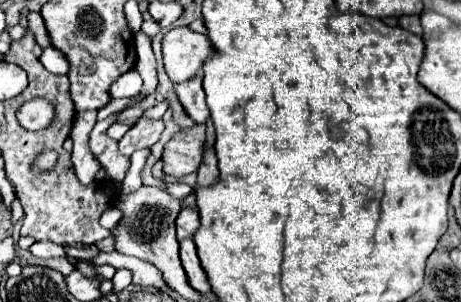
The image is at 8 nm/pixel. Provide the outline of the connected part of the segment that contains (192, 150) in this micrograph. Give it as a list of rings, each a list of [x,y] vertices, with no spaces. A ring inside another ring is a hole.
[[[196,124],[188,130],[180,130],[172,136],[172,140],[164,146],[164,172],[168,176],[186,176],[196,172],[204,154],[204,134],[206,126]]]

